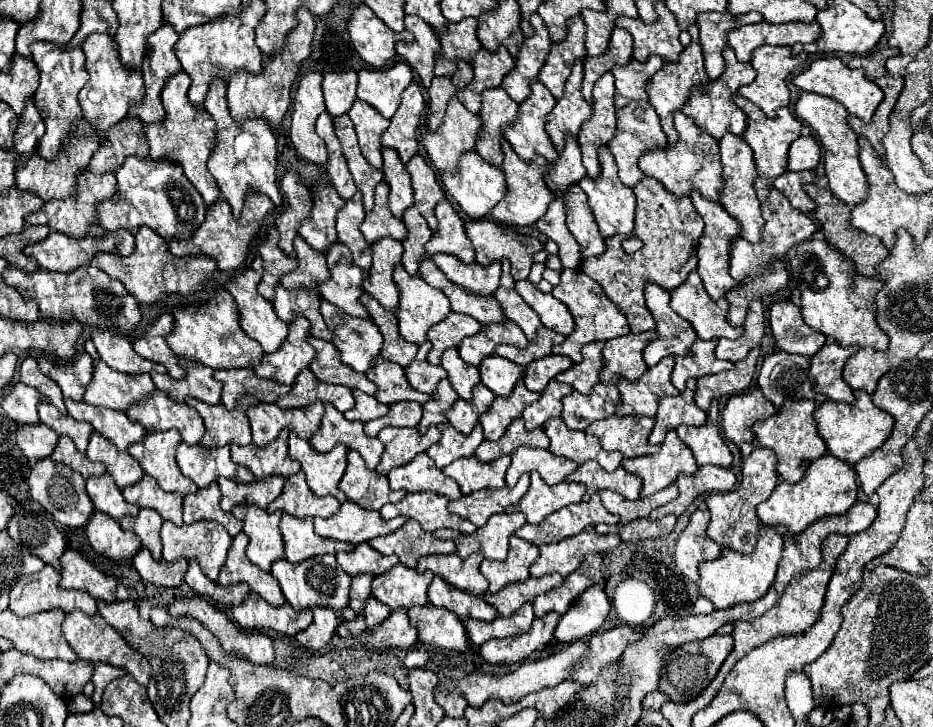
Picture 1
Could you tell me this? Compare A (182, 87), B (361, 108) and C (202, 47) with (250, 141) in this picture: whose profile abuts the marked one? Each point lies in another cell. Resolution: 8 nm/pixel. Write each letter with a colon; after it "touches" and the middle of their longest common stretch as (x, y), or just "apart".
A: touches (212, 151)
B: apart
C: touches (209, 88)

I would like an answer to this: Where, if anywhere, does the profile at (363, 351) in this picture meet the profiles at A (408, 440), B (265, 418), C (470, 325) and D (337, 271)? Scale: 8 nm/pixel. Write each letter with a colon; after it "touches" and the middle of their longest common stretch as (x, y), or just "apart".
A: apart
B: apart
C: apart
D: touches (343, 310)

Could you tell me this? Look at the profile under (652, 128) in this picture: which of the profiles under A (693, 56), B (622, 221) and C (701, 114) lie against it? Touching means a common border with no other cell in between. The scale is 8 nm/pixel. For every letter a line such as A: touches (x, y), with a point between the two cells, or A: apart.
A: touches (659, 121)
B: touches (617, 168)
C: apart

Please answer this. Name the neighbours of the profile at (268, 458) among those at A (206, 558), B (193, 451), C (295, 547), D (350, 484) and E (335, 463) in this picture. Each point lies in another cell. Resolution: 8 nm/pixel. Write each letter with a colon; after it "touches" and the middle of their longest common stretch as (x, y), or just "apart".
A: apart
B: touches (240, 464)
C: apart
D: apart
E: touches (288, 453)

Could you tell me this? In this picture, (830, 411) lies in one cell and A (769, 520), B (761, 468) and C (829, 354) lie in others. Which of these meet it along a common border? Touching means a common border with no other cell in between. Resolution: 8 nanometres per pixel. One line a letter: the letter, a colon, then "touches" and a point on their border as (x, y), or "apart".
A: touches (840, 459)
B: apart
C: touches (844, 402)

